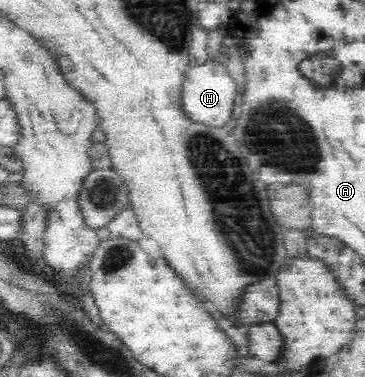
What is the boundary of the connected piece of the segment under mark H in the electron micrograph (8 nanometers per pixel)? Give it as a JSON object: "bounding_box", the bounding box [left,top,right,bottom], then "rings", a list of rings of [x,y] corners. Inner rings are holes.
{"bounding_box":[182,59,237,127],"rings":[[[208,59],[204,64],[193,65],[185,74],[182,102],[186,114],[192,121],[222,127],[231,120],[237,94],[235,81],[219,59]]]}

